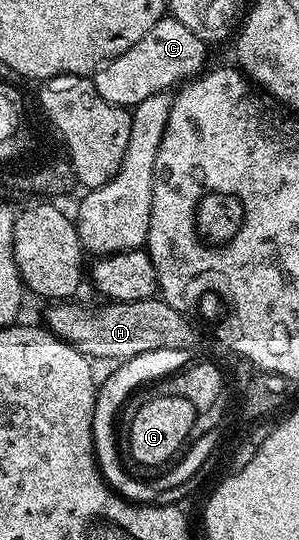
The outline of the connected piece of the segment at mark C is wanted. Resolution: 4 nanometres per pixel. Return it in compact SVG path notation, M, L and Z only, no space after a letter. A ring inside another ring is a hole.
M164 16L151 28L151 32L147 32L147 36L143 36L143 40L131 44L127 52L100 66L92 75L93 83L103 100L116 106L134 108L146 100L147 96L168 91L200 75L206 69L205 50L207 43L195 36L195 32L187 28L187 24L183 24L178 18Z

